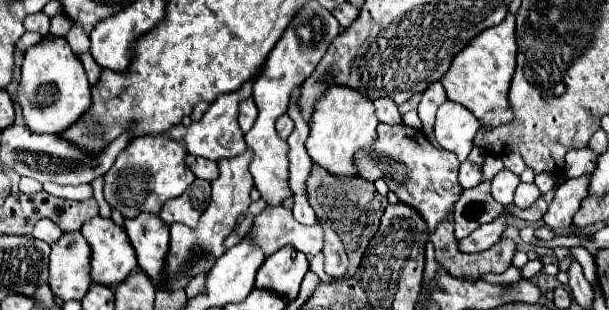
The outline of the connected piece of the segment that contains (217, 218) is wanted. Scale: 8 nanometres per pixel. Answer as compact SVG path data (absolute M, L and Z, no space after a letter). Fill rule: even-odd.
M251 150L237 158L227 158L219 162L219 178L211 182L213 194L211 194L211 204L207 206L205 214L201 216L197 228L187 228L181 224L171 226L171 238L169 238L169 252L165 258L165 280L159 286L165 292L175 292L179 288L187 288L189 280L197 274L207 274L213 268L213 262L225 252L225 238L235 230L237 218L243 216L251 204L249 192L253 188L253 178L249 174L249 164L253 160ZM193 250L197 252L195 256Z

